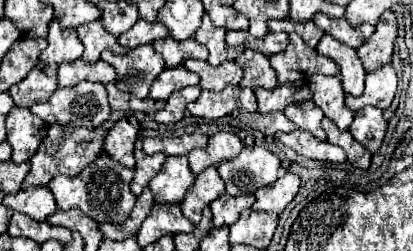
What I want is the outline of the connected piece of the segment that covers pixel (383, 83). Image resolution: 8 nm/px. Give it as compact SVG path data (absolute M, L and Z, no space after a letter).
M384 64L380 70L366 74L366 90L362 96L346 96L346 106L356 112L364 106L376 106L386 110L396 94L396 72L392 64Z

